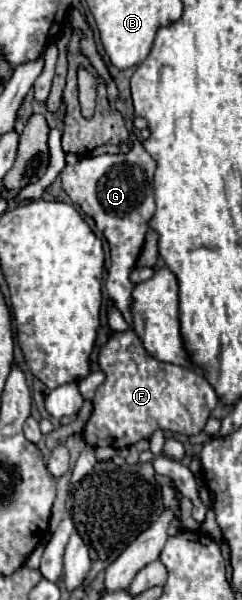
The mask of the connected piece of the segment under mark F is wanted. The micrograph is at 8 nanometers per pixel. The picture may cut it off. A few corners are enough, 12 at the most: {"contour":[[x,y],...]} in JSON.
{"contour":[[134,330],[100,350],[106,382],[84,426],[124,448],[158,428],[204,430],[218,394],[156,360]]}

